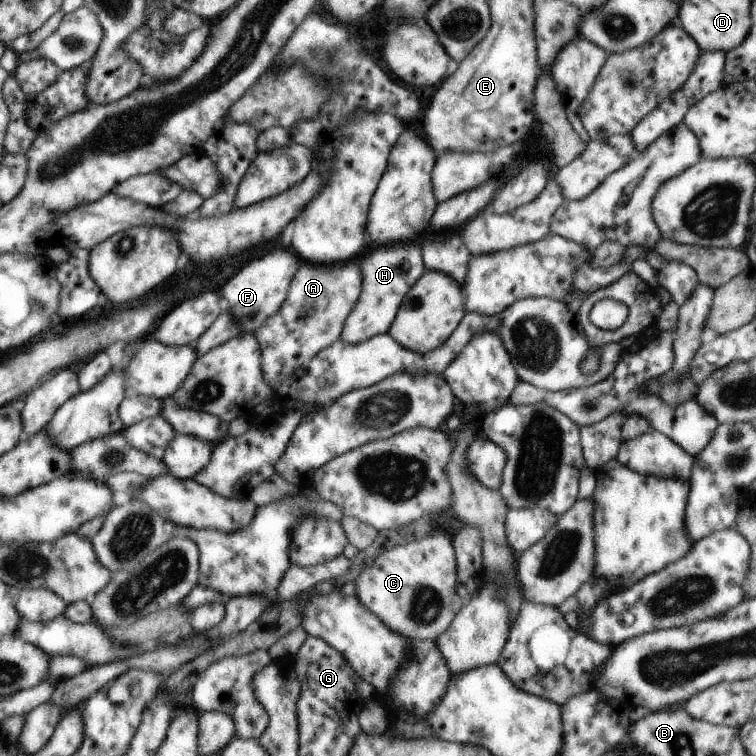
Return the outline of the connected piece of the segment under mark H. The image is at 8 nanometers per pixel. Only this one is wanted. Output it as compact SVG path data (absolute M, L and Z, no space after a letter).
M391 244L375 248L361 258L359 270L362 271L362 287L354 309L345 321L340 335L346 344L357 344L369 340L371 336L386 334L397 308L409 288L423 275L425 264L422 262L421 247L417 244Z

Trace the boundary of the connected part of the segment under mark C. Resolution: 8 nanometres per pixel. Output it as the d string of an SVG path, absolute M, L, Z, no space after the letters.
M429 534L421 540L382 551L353 581L354 596L389 630L407 639L435 641L463 606L455 594L455 580L455 558L449 538Z

